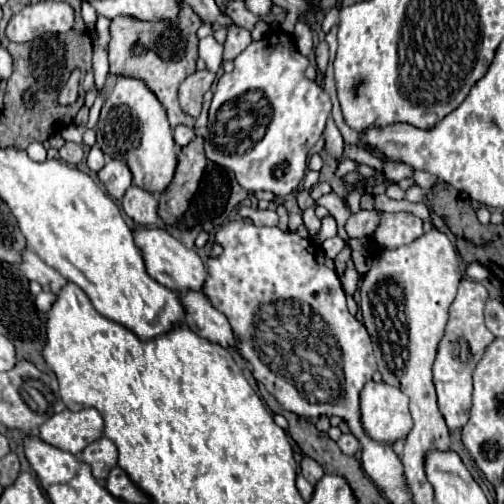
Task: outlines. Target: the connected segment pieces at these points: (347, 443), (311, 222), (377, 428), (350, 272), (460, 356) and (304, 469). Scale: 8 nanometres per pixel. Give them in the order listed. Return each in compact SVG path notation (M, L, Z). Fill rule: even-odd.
M343 433L343 435L339 437L337 445L341 447L341 451L343 451L345 455L355 455L355 453L359 451L359 441L357 441L357 437L355 437L353 433Z
M307 207L307 209L303 211L303 225L307 227L307 231L309 231L309 237L311 237L311 239L313 239L315 235L319 235L321 219L317 219L317 217L315 217L313 207Z
M369 381L361 391L361 423L363 423L365 433L373 441L389 443L389 445L393 445L399 439L405 439L409 435L409 431L413 429L413 421L411 421L407 403L409 403L409 399L397 387Z
M345 267L343 279L341 279L343 289L345 289L347 293L351 293L351 295L353 295L353 291L355 291L355 287L357 287L357 281L359 281L359 273L355 271L355 267Z
M463 279L457 291L455 301L449 307L449 321L445 329L445 337L439 343L437 359L433 363L433 383L437 389L439 411L447 423L447 427L463 429L469 421L471 411L471 373L481 359L485 347L495 339L493 333L483 323L483 305L487 301L487 289L471 279Z
M303 457L303 461L301 461L301 473L303 473L303 477L305 477L311 485L317 485L319 479L325 475L323 469L321 469L321 465L317 465L317 463L315 463L313 459L309 459L309 457Z

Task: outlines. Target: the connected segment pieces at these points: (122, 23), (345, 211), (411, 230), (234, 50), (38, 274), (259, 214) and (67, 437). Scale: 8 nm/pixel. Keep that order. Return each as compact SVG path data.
M181 1L181 13L177 21L137 21L133 17L115 17L109 25L111 41L109 41L109 65L111 75L125 75L143 79L143 83L157 95L161 105L167 111L171 127L187 125L193 127L195 119L181 111L177 103L177 89L189 77L195 73L195 61L197 61L197 29L201 25L201 19Z
M327 193L327 195L323 195L323 197L317 201L317 205L323 205L323 207L337 219L339 235L341 235L343 239L347 239L349 235L345 233L345 221L347 221L349 215L351 215L349 205L347 205L339 195L335 195L335 193Z
M381 213L381 225L373 235L373 241L385 249L409 245L423 235L423 221L413 213Z
M231 25L229 33L227 33L227 41L225 41L225 53L223 53L223 61L233 61L239 53L243 53L247 47L251 45L251 33Z
M25 249L23 253L23 263L19 265L23 269L23 273L27 275L29 281L37 281L41 285L47 285L55 295L67 285L67 281L53 269L49 267L45 261L41 261L33 251Z
M241 205L239 206L238 214L242 218L251 219L251 221L253 221L255 225L259 225L259 227L275 227L277 221L279 221L277 213L275 213L275 210L271 209L259 210L250 206Z
M65 409L39 427L39 437L73 455L79 455L85 445L103 435L103 417L97 409L81 409L77 413Z

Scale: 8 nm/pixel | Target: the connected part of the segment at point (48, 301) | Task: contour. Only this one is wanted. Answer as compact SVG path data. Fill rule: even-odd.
M41 291L37 297L35 297L35 301L37 301L37 307L41 309L41 311L49 311L51 309L51 305L55 303L55 295L53 293L49 293L49 291Z

